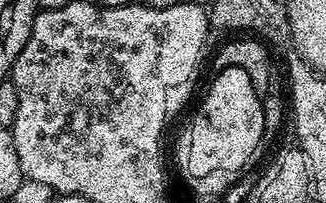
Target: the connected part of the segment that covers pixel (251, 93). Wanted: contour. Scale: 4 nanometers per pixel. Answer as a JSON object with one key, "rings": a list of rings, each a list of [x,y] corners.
{"rings":[[[228,68],[212,78],[214,80],[193,116],[193,125],[189,128],[189,153],[183,157],[183,164],[197,172],[211,170],[211,166],[237,168],[237,160],[248,165],[257,147],[263,144],[265,135],[263,97],[255,94],[255,86],[251,86],[247,70]]]}

